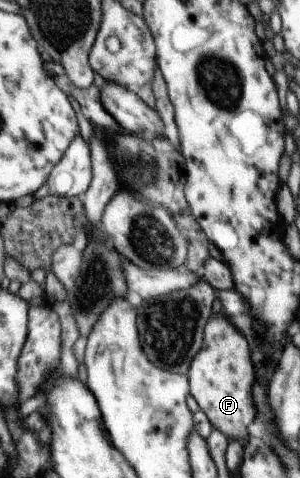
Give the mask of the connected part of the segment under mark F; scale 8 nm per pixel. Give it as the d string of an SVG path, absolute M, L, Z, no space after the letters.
M217 310L206 324L204 347L194 356L186 373L189 377L190 395L199 409L204 412L212 427L230 440L246 437L246 427L256 413L251 398L254 370L250 350L250 343L237 327Z

